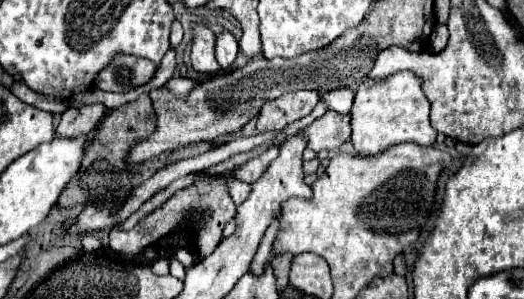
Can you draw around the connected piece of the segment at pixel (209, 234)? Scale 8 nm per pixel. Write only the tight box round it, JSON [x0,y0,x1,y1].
[108,180,236,258]

